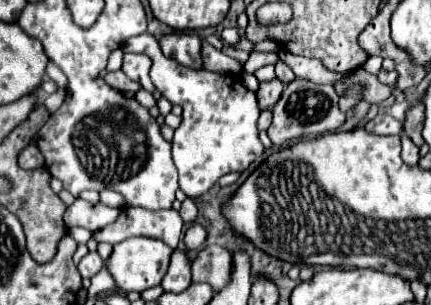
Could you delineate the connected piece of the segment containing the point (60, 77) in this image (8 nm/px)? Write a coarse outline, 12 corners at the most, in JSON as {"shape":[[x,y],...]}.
{"shape":[[51,60],[46,67],[46,74],[59,88],[67,86],[67,77]]}

